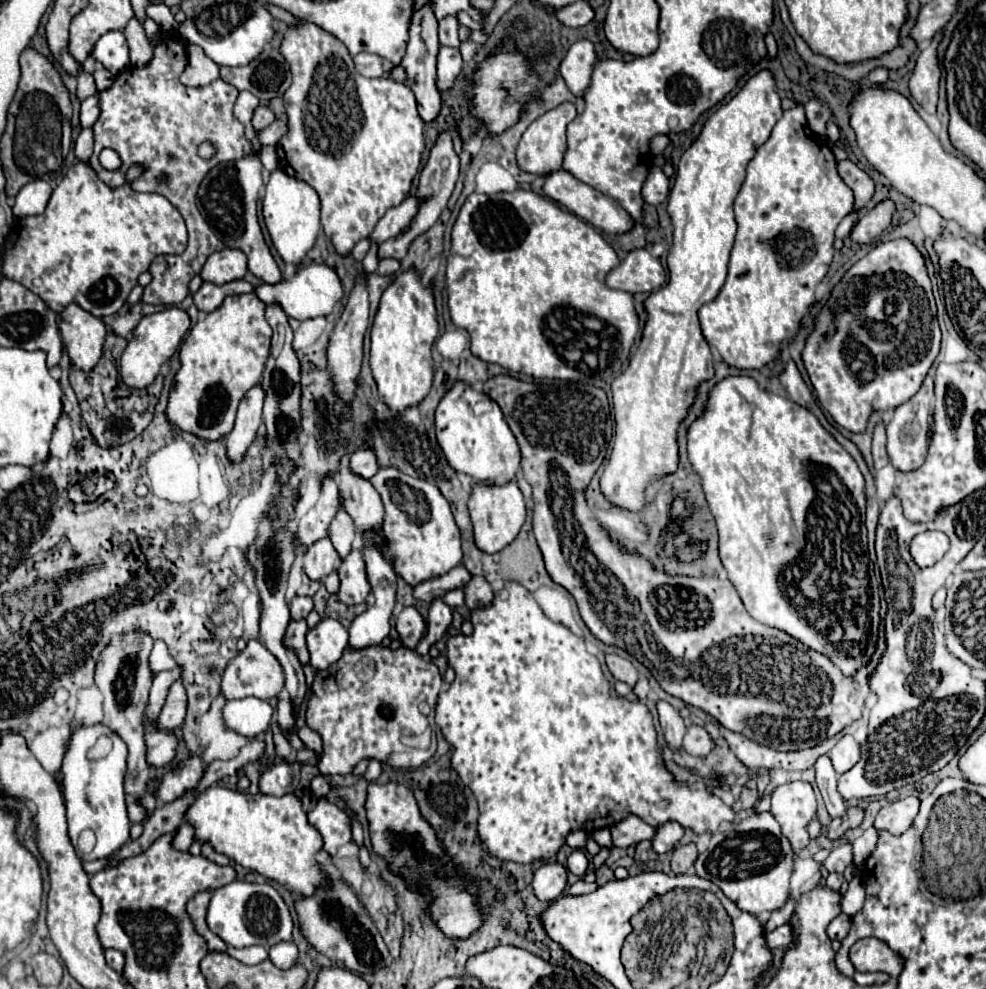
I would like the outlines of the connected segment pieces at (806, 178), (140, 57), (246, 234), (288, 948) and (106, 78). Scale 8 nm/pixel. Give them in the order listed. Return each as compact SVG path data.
M801 102L785 110L769 140L761 144L747 164L747 176L735 198L735 222L739 226L729 260L729 276L719 296L699 310L705 340L721 358L737 370L761 370L775 360L781 342L789 332L797 332L799 320L815 302L815 286L827 274L833 260L833 232L853 210L853 192L839 178L837 162L821 136L815 136L805 118Z
M133 18L127 28L125 28L125 38L129 42L129 50L131 50L131 66L135 68L143 68L149 64L149 60L153 58L153 48L143 32L143 26Z
M247 154L241 160L231 162L235 168L235 174L207 174L203 184L199 186L197 192L197 206L203 212L203 218L211 224L215 236L223 240L225 246L229 248L239 248L247 256L249 270L261 278L263 282L275 284L281 280L281 270L277 268L273 256L269 254L269 248L263 240L261 226L257 220L257 198L259 198L259 188L263 186L261 182L261 160L257 154Z
M293 942L275 944L269 948L269 960L281 970L289 970L291 966L295 966L299 962L299 950Z
M105 68L95 70L95 72L93 72L93 76L95 76L95 84L97 84L97 90L99 90L99 92L101 92L101 90L111 88L111 84L113 84L113 74L111 74L111 72L107 72Z

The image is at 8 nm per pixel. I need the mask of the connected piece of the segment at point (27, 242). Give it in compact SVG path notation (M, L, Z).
M83 162L71 166L53 196L39 216L27 216L17 222L19 234L13 248L3 250L1 272L5 278L21 282L41 296L53 312L61 312L67 304L77 302L93 316L111 316L125 302L139 274L149 270L149 264L161 254L183 254L187 248L187 228L179 210L159 194L133 192L129 184L123 188L107 188L97 174Z

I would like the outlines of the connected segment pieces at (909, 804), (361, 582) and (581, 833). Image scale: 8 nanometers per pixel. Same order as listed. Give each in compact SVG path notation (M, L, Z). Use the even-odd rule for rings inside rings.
M915 796L891 802L879 810L879 814L875 818L875 828L887 830L893 836L901 836L913 824L917 810L919 810L919 798L915 798Z
M351 550L351 554L339 564L337 572L341 578L341 590L337 594L339 600L347 606L363 604L371 592L363 554L359 550Z
M574 830L566 838L566 844L572 849L581 849L585 847L587 835L585 830Z

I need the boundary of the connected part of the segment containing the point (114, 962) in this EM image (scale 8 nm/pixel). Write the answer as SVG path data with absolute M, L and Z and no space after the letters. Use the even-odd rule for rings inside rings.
M105 950L105 958L107 958L107 964L109 964L113 970L123 972L123 966L125 966L123 952L119 952L119 950Z

